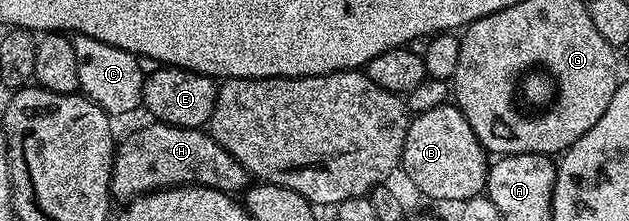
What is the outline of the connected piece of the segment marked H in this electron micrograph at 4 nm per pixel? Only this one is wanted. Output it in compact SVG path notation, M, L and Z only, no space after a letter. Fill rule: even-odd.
M158 121L135 131L115 148L111 170L112 200L130 201L140 195L162 191L164 187L212 187L228 193L242 193L249 186L245 165L241 165L206 130L198 127L174 127Z

